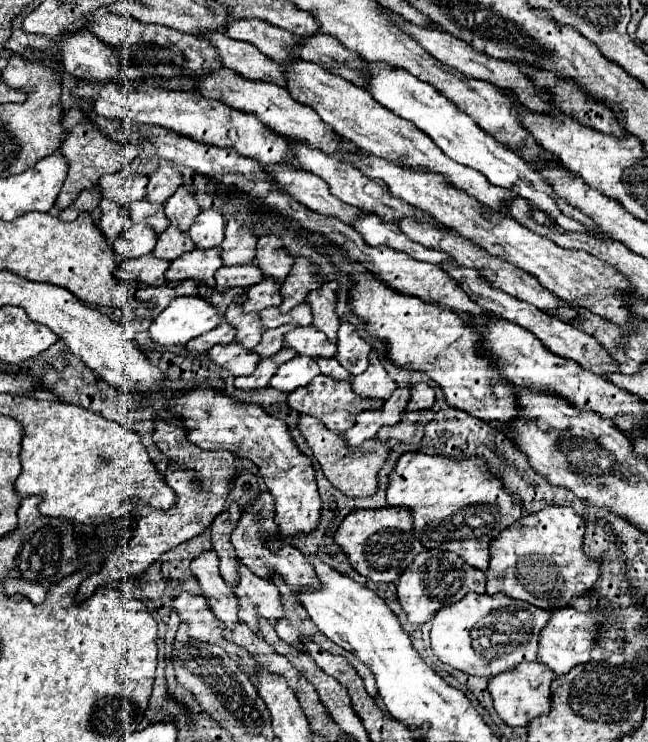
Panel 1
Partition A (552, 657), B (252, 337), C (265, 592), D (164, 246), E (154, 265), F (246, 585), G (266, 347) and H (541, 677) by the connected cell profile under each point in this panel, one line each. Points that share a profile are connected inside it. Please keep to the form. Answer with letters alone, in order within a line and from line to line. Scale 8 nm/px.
A
B
C F
D
E
G
H

